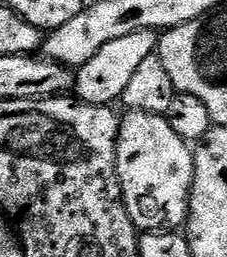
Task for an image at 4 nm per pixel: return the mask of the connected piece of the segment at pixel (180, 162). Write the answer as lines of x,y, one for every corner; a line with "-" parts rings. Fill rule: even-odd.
127,111
119,129
119,183
123,186
123,203
129,209
131,220
140,232
179,231
191,217
191,187
195,181
195,151
177,133
162,115

